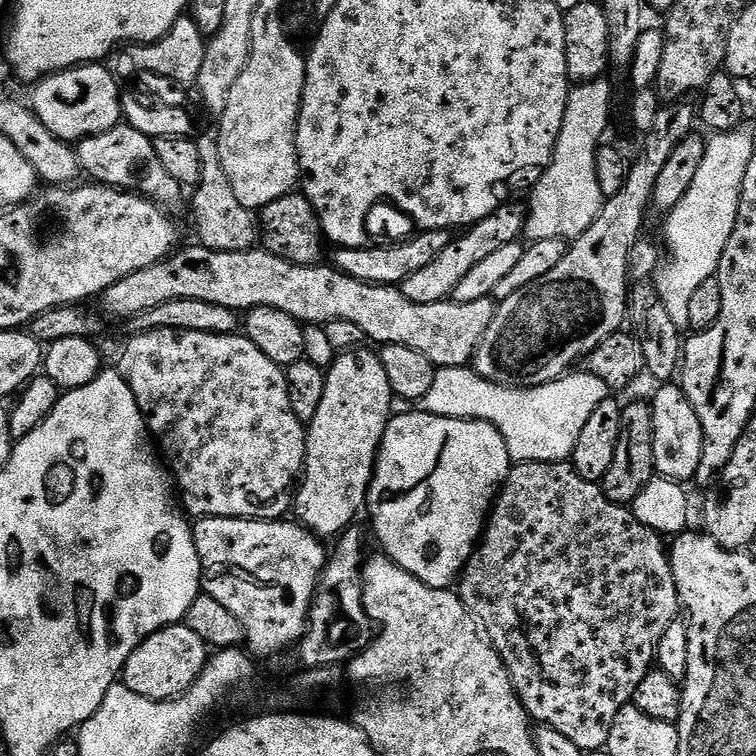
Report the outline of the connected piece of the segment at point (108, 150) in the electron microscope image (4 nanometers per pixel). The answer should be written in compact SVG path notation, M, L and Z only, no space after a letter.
M121 122L102 134L88 136L75 145L75 150L81 169L87 175L89 172L92 175L89 177L97 184L135 192L161 206L173 206L180 200L182 185L166 170L166 166L162 166L155 139L132 128L127 122Z

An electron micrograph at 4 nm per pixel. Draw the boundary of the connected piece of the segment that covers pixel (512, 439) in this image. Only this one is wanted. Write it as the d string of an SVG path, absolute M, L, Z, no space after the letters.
M465 366L439 369L434 386L430 386L430 391L419 400L418 408L442 418L485 420L500 431L513 461L537 460L551 464L571 457L578 434L582 434L582 426L586 426L590 414L594 414L609 396L610 390L602 378L583 370L565 374L559 380L537 388L514 388L495 384Z

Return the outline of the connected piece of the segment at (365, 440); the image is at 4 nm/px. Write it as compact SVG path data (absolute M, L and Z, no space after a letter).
M364 351L337 355L326 372L326 394L322 394L318 414L306 428L306 458L296 512L299 523L321 538L339 537L365 507L380 440L392 416L390 378L386 378L379 355Z

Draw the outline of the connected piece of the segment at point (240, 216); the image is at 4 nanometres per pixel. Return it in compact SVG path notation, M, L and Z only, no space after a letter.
M199 137L200 153L204 163L204 177L195 185L192 196L192 212L196 215L196 232L200 235L199 243L210 250L250 250L261 243L260 221L257 213L251 208L242 206L234 194L234 186L230 186L230 178L226 178L226 170L220 164L220 155L216 149L216 140L213 137Z

